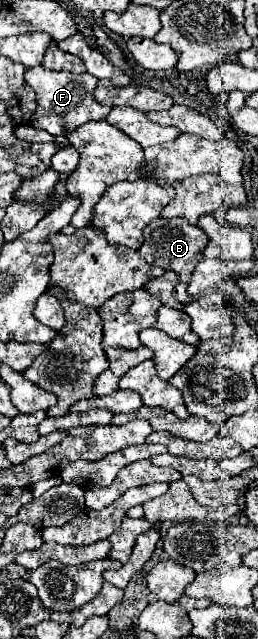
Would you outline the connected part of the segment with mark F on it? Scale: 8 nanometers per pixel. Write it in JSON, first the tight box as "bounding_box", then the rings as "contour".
{"bounding_box":[24,65,110,135],"contour":[[[38,65],[38,67],[26,69],[24,81],[36,93],[36,109],[32,113],[30,125],[34,125],[36,129],[44,129],[50,135],[68,135],[68,131],[74,131],[76,127],[84,125],[88,121],[106,119],[110,113],[110,107],[100,105],[92,99],[92,91],[96,89],[98,79],[88,73],[68,75],[66,71],[56,73],[56,71],[48,71]]]}

